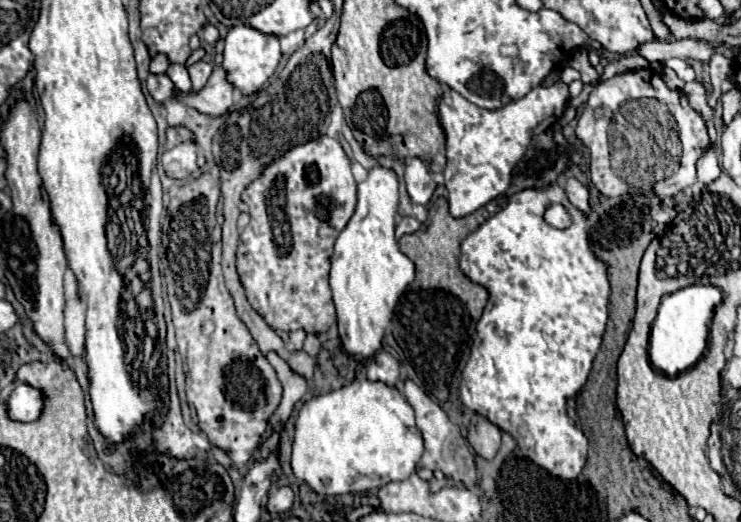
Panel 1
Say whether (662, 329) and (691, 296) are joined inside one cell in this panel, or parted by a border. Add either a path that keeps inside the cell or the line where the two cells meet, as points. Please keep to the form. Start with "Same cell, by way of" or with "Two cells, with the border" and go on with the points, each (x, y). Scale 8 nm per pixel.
Same cell, by way of (682, 320)

